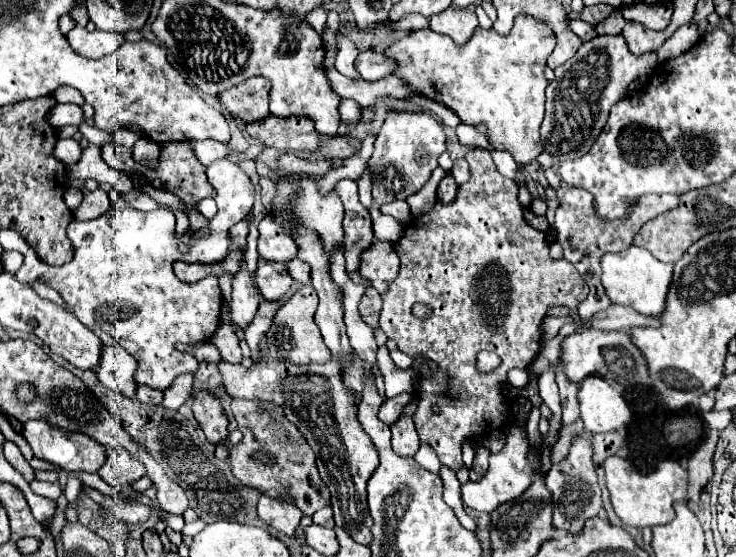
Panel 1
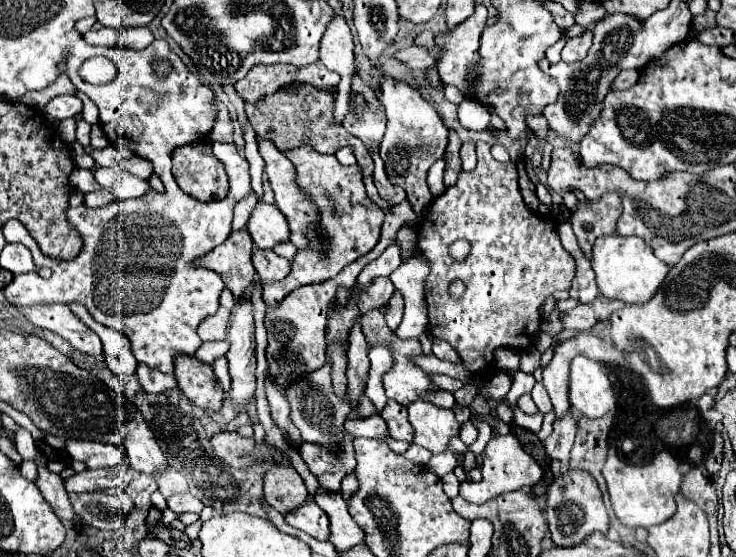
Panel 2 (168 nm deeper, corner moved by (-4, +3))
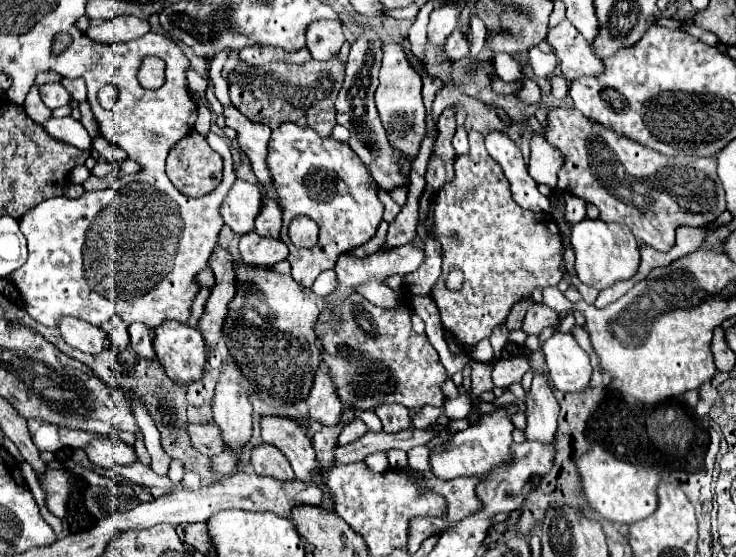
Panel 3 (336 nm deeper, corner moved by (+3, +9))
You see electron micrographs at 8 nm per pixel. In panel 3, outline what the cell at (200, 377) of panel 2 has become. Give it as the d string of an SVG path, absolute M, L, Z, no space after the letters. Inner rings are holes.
M168 321L154 327L154 351L166 375L176 383L200 379L206 363L206 345L198 329Z

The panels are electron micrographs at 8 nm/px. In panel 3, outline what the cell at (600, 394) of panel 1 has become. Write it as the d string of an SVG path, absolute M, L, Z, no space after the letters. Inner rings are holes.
M554 331L542 343L548 375L556 389L566 393L584 391L590 385L592 365L588 353L580 349L570 333Z

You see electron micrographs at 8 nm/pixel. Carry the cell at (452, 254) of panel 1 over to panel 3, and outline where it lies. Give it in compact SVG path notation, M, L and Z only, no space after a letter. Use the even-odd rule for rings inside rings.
M470 131L470 151L456 157L454 169L456 177L452 183L436 193L434 207L434 231L442 243L442 275L432 289L432 297L440 309L444 329L460 343L464 349L472 349L478 341L490 337L492 327L504 323L514 303L528 299L536 287L554 287L562 279L560 255L562 239L556 219L550 213L534 213L522 209L510 193L508 179L504 179L502 167L488 155L484 147L484 135ZM452 269L464 273L464 287L458 291L446 289L446 279Z

